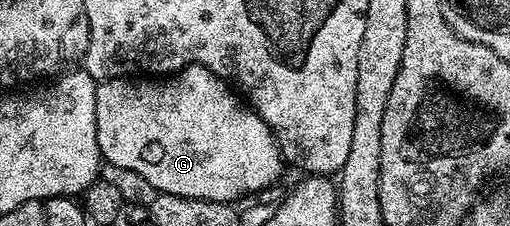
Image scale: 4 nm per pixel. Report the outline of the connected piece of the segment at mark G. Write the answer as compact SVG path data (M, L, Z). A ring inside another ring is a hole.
M188 64L166 78L104 80L96 83L95 97L100 157L115 168L136 172L156 193L231 204L246 192L259 192L269 187L285 168L283 155L269 126L245 106L228 81L200 64Z

